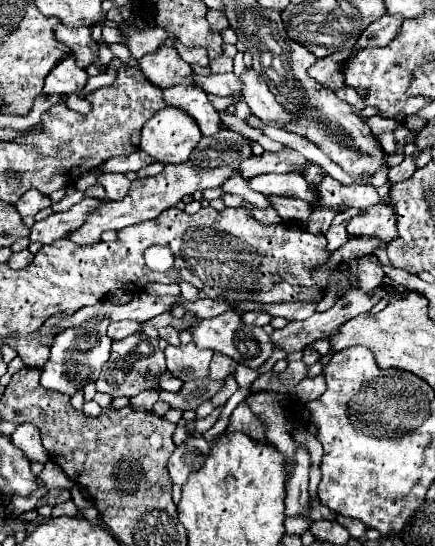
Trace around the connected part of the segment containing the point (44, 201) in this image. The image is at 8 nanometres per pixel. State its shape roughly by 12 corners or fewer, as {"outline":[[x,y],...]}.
{"outline":[[26,190],[16,202],[20,216],[34,216],[52,206],[42,192]]}

